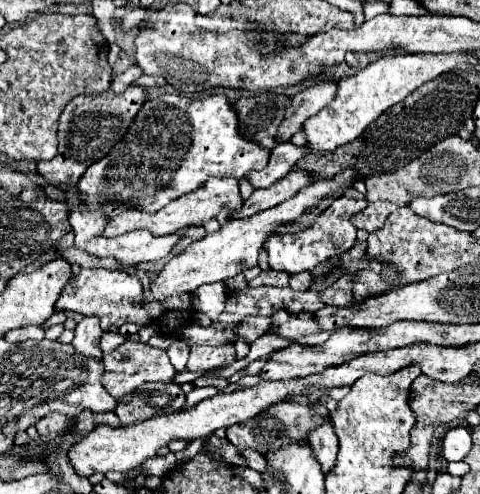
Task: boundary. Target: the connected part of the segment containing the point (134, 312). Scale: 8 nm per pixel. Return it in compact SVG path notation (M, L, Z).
M81 269L77 277L71 277L61 291L61 297L55 303L55 311L73 311L81 315L95 315L101 321L101 327L107 331L111 325L121 327L123 323L137 323L145 327L151 319L145 309L131 307L135 299L143 293L143 285L135 275L125 271L107 271L107 269Z

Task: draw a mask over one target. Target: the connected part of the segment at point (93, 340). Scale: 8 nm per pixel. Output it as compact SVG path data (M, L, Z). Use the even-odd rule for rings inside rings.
M85 317L77 327L75 327L75 339L73 347L77 353L85 357L95 357L103 359L103 351L99 349L99 339L103 335L103 329L99 327L99 321L95 317Z

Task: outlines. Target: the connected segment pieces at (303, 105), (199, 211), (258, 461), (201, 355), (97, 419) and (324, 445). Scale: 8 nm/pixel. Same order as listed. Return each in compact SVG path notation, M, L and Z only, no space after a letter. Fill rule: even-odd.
M323 81L297 93L285 109L285 119L279 125L275 139L279 143L289 141L301 129L305 119L317 115L323 107L327 107L335 99L335 91L337 91L337 81Z
M209 179L203 187L199 187L197 191L191 191L175 201L171 201L169 205L161 207L155 213L143 213L143 211L135 211L135 209L125 209L119 215L115 215L113 219L109 219L107 229L103 231L105 237L115 237L115 235L123 235L135 229L147 229L151 231L151 235L169 235L175 233L183 227L191 227L191 225L201 225L203 221L215 219L221 207L227 207L229 211L237 211L243 205L243 199L239 195L239 181L237 179Z
M253 449L243 451L243 457L247 459L247 465L249 465L251 469L259 471L259 473L263 473L263 467L267 467L267 459L265 459L263 455L259 455L257 451L253 451Z
M193 345L191 359L187 361L187 371L209 371L235 361L233 345L223 347L207 347L207 345Z
M97 413L97 415L93 415L93 423L95 423L95 427L99 427L99 425L121 427L121 421L115 413Z
M327 423L327 427L319 427L319 431L311 435L311 449L313 449L315 459L321 465L321 471L329 473L335 465L337 449L339 449L339 441L331 423Z

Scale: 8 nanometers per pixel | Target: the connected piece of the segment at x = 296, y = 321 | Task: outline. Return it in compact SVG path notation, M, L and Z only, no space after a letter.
M293 315L291 321L283 323L279 329L279 335L289 337L289 339L297 339L307 333L319 333L319 325L315 323L315 319L299 319L297 315Z

